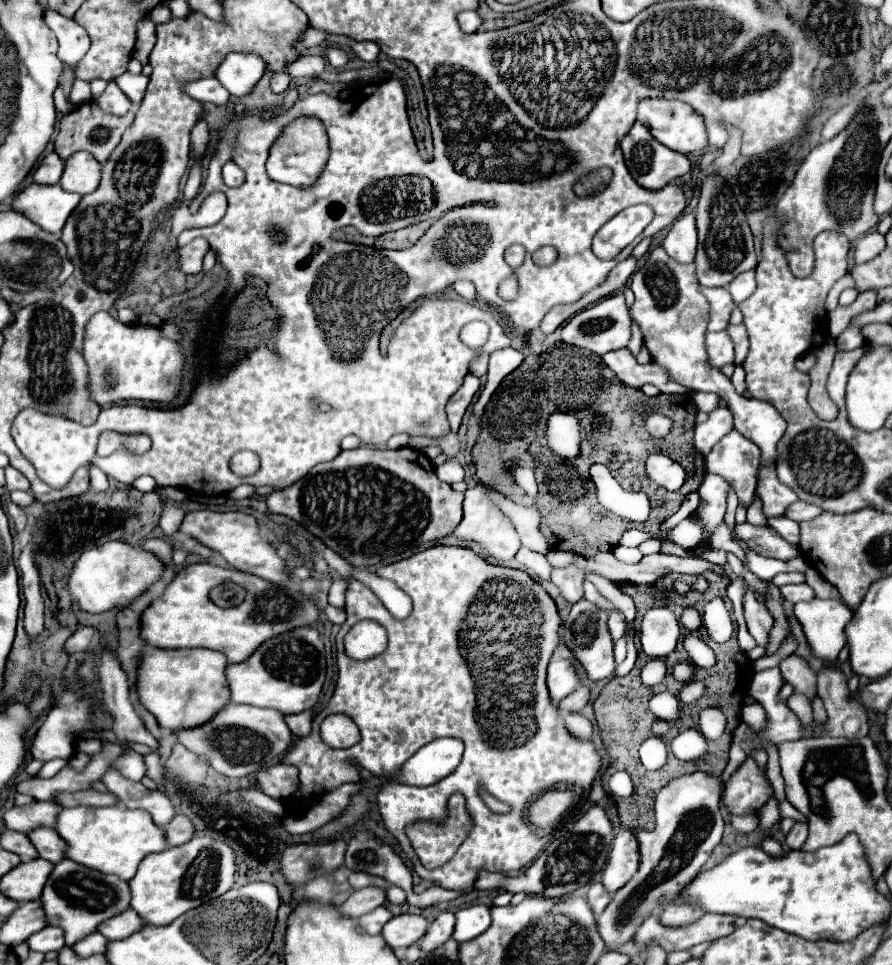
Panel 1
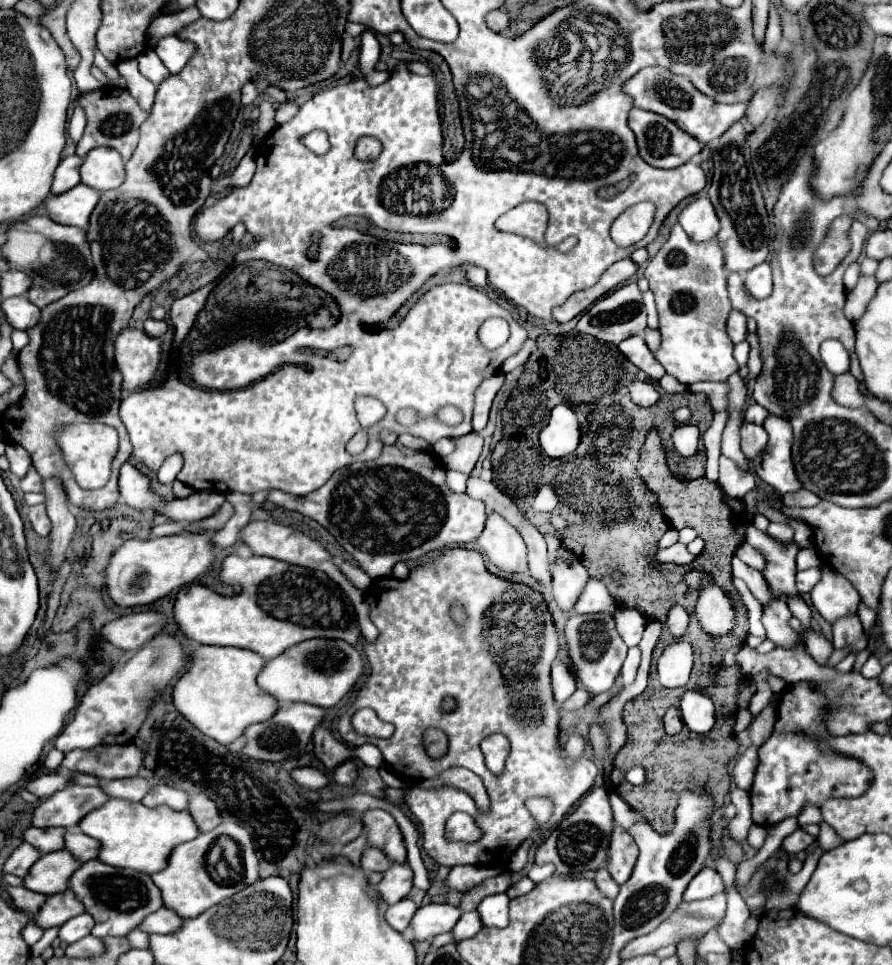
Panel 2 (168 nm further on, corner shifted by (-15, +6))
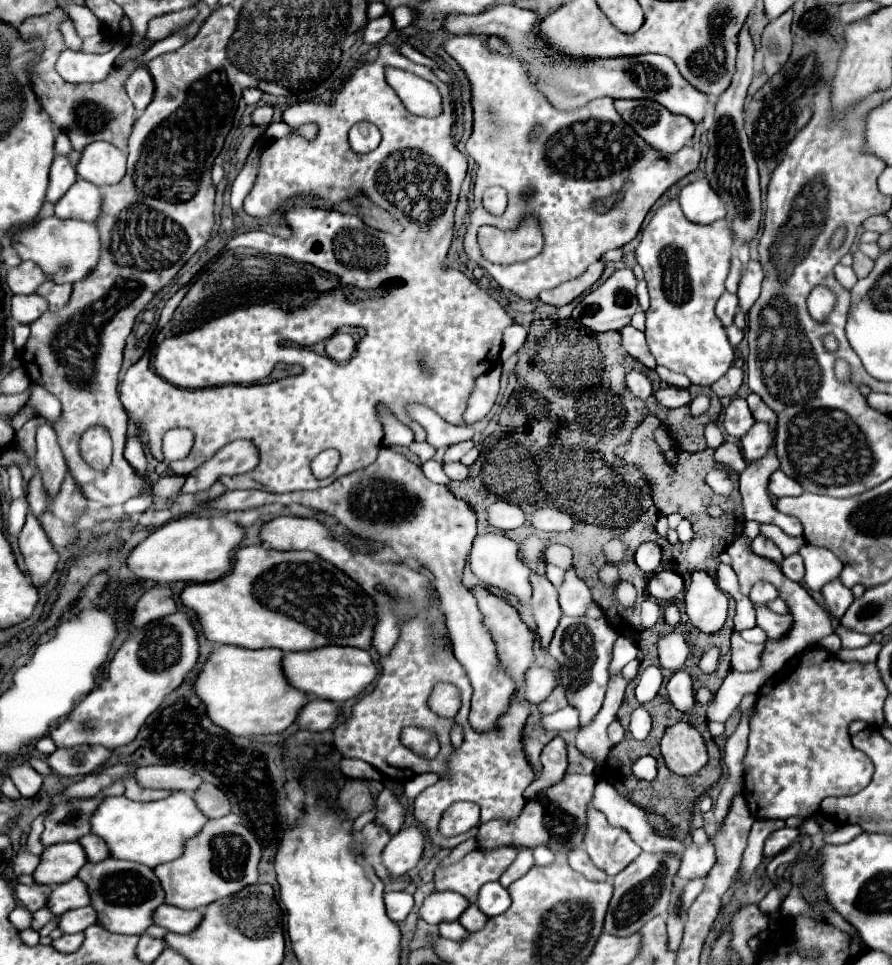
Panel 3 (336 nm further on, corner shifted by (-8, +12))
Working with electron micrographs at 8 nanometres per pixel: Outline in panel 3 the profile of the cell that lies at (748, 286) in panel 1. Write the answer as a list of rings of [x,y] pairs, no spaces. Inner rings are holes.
[[[750,261],[746,267],[746,273],[740,279],[740,287],[738,287],[738,307],[740,311],[746,315],[748,309],[754,305],[754,301],[760,295],[760,283],[764,279],[762,267],[758,261]]]

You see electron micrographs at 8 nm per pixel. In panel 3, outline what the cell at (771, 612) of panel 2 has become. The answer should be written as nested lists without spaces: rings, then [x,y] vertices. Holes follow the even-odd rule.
[[[766,581],[754,583],[754,587],[752,587],[752,591],[750,591],[750,599],[752,599],[754,603],[768,603],[768,601],[772,601],[772,599],[776,599],[776,597],[778,597],[776,587],[774,587],[772,583],[766,583]]]

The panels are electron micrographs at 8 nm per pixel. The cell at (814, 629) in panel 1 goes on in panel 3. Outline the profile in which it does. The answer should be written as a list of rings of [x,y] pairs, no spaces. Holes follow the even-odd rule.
[[[804,543],[798,551],[804,559],[804,585],[810,591],[820,591],[824,587],[824,583],[832,581],[834,577],[840,575],[842,571],[842,561],[834,557],[834,553],[830,553],[824,547],[812,545],[812,543]]]

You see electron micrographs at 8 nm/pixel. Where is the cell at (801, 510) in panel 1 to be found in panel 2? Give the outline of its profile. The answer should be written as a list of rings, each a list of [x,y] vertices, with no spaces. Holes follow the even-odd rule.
[[[807,489],[795,491],[795,493],[791,493],[791,495],[783,495],[783,503],[785,503],[787,507],[815,507],[819,501],[821,501],[821,499],[819,499],[815,493],[807,491]]]

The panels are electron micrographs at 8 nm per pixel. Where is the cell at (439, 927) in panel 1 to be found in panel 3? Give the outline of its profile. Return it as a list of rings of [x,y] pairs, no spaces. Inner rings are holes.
[[[470,905],[458,921],[460,921],[470,933],[474,933],[474,931],[480,931],[480,929],[486,925],[488,917],[478,909],[478,905]]]

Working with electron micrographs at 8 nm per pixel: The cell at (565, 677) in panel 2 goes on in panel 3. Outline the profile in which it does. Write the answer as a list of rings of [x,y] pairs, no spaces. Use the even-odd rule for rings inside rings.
[[[530,667],[524,673],[522,685],[516,689],[516,695],[520,701],[528,701],[532,705],[538,705],[548,697],[548,693],[556,687],[556,675],[544,667]]]

